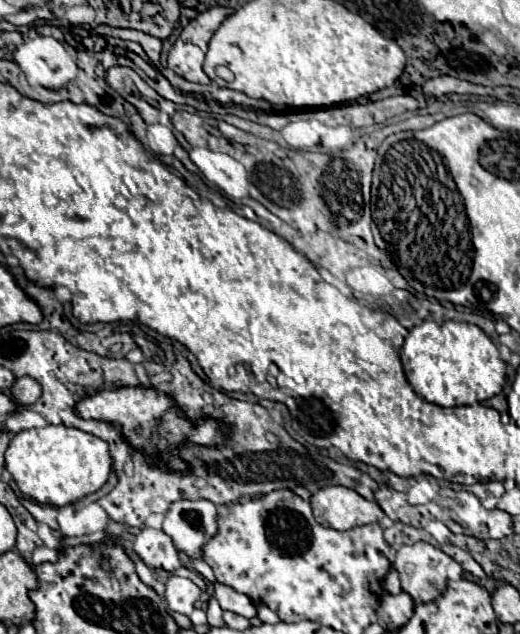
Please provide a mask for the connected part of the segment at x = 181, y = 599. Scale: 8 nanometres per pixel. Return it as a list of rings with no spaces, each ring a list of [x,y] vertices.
[[[171,575],[165,581],[165,585],[167,585],[165,601],[167,601],[169,609],[183,613],[183,615],[191,615],[195,609],[195,603],[201,597],[201,589],[191,579],[183,579],[177,575]]]

